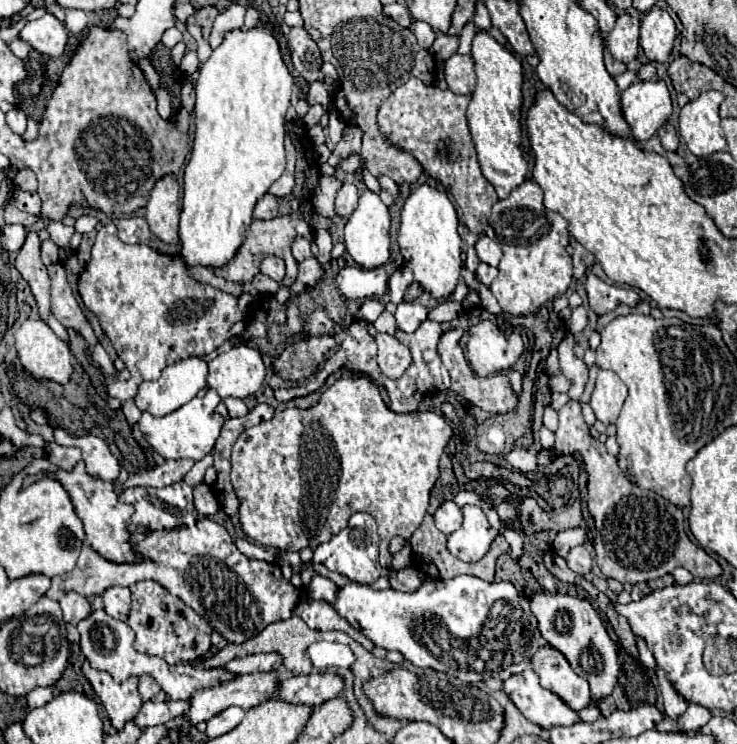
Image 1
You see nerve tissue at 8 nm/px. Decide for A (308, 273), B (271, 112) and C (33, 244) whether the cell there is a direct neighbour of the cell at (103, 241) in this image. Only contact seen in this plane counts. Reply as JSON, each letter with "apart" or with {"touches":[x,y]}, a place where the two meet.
{"A":"apart","B":{"touches":[183,259]},"C":"apart"}

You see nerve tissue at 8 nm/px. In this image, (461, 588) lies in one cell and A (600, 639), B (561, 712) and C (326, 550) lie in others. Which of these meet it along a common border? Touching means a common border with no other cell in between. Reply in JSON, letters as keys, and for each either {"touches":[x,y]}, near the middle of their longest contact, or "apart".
{"A":{"touches":[534,617]},"B":{"touches":[515,674]},"C":{"touches":[359,583]}}

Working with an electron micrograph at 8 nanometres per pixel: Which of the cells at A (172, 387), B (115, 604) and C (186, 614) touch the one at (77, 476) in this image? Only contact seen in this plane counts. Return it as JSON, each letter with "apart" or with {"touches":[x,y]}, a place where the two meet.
{"A":"apart","B":"apart","C":"apart"}

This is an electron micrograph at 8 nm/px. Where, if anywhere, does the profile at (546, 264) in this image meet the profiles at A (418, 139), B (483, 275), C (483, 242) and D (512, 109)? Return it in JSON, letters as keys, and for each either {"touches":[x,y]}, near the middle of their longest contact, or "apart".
{"A":{"touches":[491,210]},"B":{"touches":[495,276]},"C":{"touches":[500,248]},"D":{"touches":[513,188]}}

